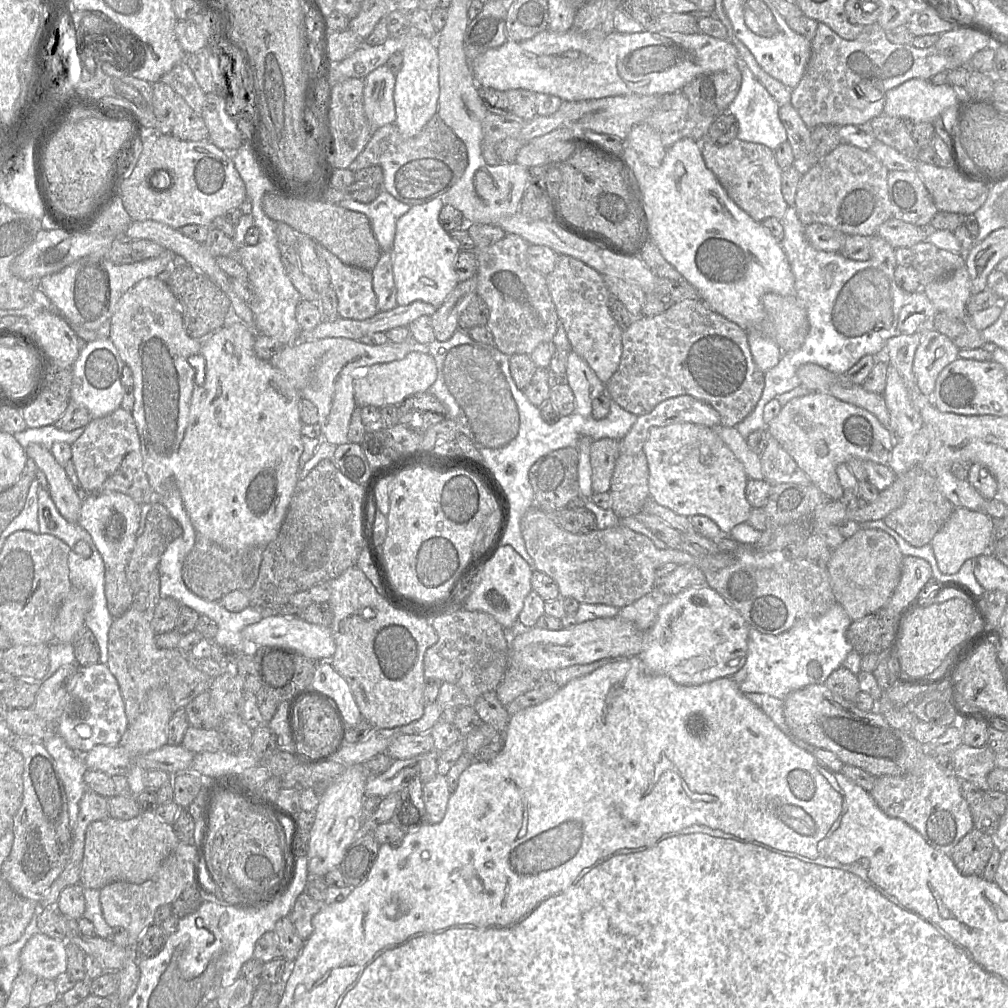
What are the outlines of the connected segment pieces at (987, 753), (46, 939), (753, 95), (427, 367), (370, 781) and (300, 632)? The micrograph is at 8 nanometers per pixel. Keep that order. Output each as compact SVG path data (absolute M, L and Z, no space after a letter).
M961 744L952 753L954 774L974 783L983 791L989 790L988 774L996 767L995 753L988 747L974 748Z
M36 933L20 952L21 972L31 973L38 979L55 980L67 972L65 944L66 941Z
M739 64L741 71L741 86L727 113L738 121L736 139L762 144L775 151L779 145L787 141L786 130L779 118L779 104L769 94L766 88L754 77L746 64Z
M419 348L401 360L375 364L366 368L354 382L354 398L357 407L400 405L415 394L427 392L437 379L437 366L434 358Z
M432 750L408 759L396 759L390 767L374 777L367 777L364 795L385 797L391 792L399 791L402 786L418 776L420 762L425 758L437 758L439 751Z
M278 614L263 617L258 623L246 626L241 634L249 647L289 648L315 661L329 661L336 649L329 626L312 624L301 618L286 618Z

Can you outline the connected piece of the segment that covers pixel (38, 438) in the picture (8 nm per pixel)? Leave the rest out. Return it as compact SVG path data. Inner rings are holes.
M47 425L38 428L26 428L24 431L13 434L19 444L25 449L31 443L37 443L51 450L55 442L73 444L84 432L85 427L72 431L63 431L55 425Z

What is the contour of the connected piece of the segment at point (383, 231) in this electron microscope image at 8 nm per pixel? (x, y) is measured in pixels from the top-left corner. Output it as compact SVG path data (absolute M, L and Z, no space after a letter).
M384 188L380 189L377 198L370 203L346 199L337 205L347 210L360 212L369 219L381 252L392 250L397 220L412 207L395 199Z

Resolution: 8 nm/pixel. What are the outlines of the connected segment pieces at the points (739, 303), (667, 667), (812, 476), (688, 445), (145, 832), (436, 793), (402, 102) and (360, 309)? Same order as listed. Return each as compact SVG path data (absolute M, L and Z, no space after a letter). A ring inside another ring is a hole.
M683 138L675 142L667 148L666 155L658 168L652 168L644 164L638 157L637 153L629 146L625 145L622 151L626 167L631 175L633 184L638 194L640 203L645 213L647 240L652 241L661 252L665 260L670 263L682 276L682 279L691 284L699 293L701 300L708 305L712 310L719 313L729 321L739 325L747 331L748 343L752 358L757 367L765 373L769 369L776 366L781 358L783 352L779 346L759 331L759 326L765 319L765 311L762 305L762 297L766 293L776 293L782 296L795 296L795 279L791 271L788 258L781 246L781 242L777 241L770 232L763 227L761 223L755 222L743 210L741 210L735 202L728 196L725 189L722 187L716 176L706 167L703 157L701 155L700 143Z
M708 586L690 587L660 607L654 624L644 632L644 648L637 657L647 673L665 675L679 685L695 686L732 677L745 664L749 628L740 613L715 590Z
M810 392L805 396L791 399L782 406L779 414L767 425L766 431L790 455L799 468L805 472L812 484L817 486L831 500L839 500L844 489L839 483L836 467L849 460L888 465L894 445L894 436L890 429L884 427L879 420L867 410L838 400L827 392Z
M674 423L650 429L643 452L647 459L649 498L659 505L687 518L704 515L711 519L725 534L739 523L746 522L752 506L745 495L748 477L742 463L725 445L717 428L693 423Z
M141 811L129 820L109 816L94 821L88 825L85 833L80 884L83 888L97 890L114 881L141 884L158 871L179 842L172 824L162 821L154 811Z
M436 774L431 780L423 784L426 823L436 824L442 821L449 797L450 790L444 775Z
M419 33L413 35L411 42L401 53L402 67L396 75L394 87L395 125L404 137L412 138L418 135L437 113L440 93L439 58L435 39L429 39Z
M319 243L316 244L316 250L327 264L330 283L337 295L339 317L351 320L374 317L379 311L372 272L344 264Z

